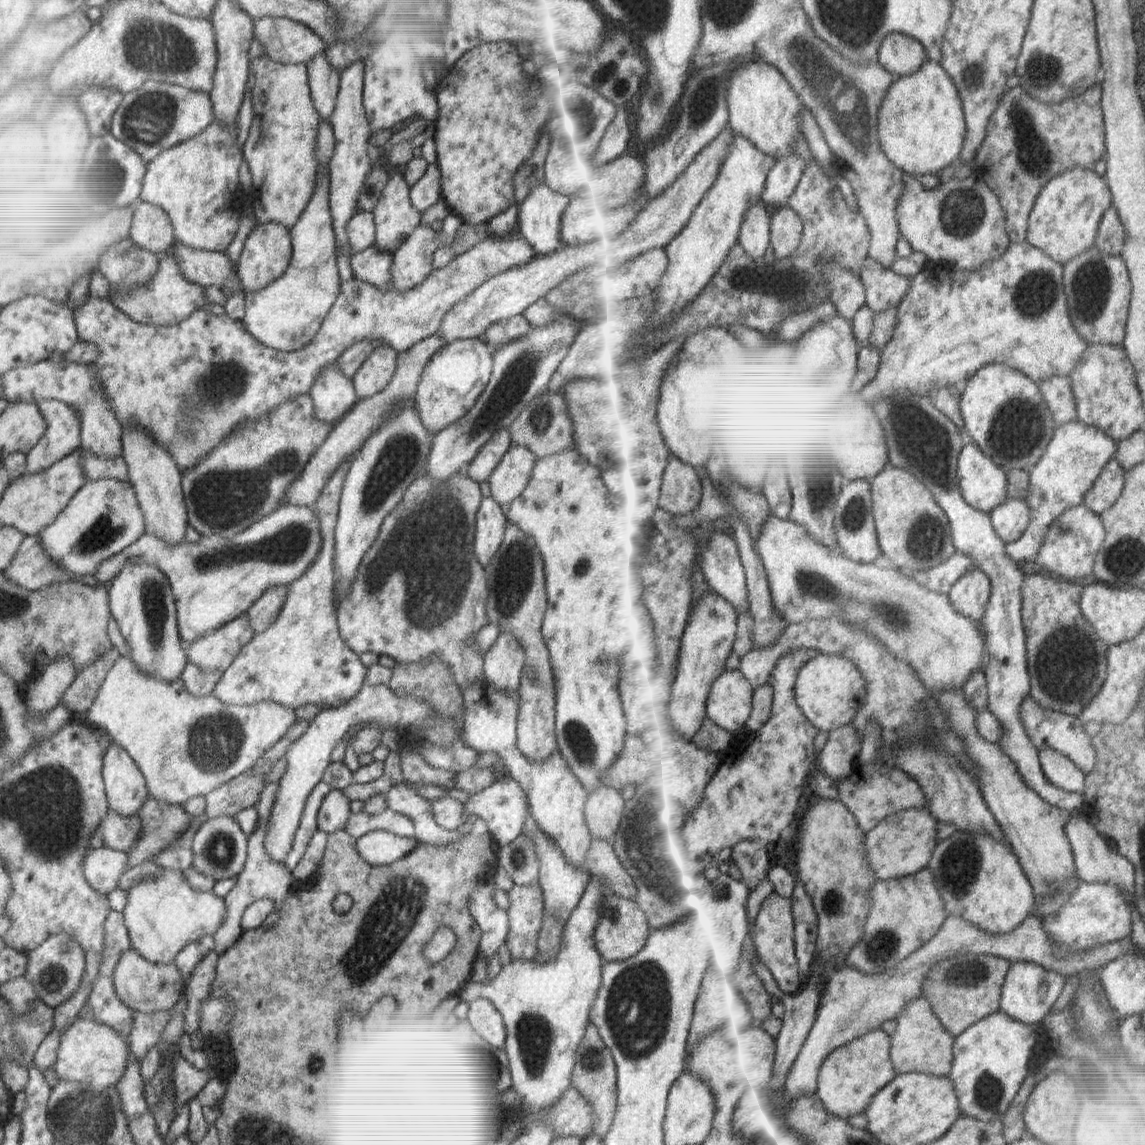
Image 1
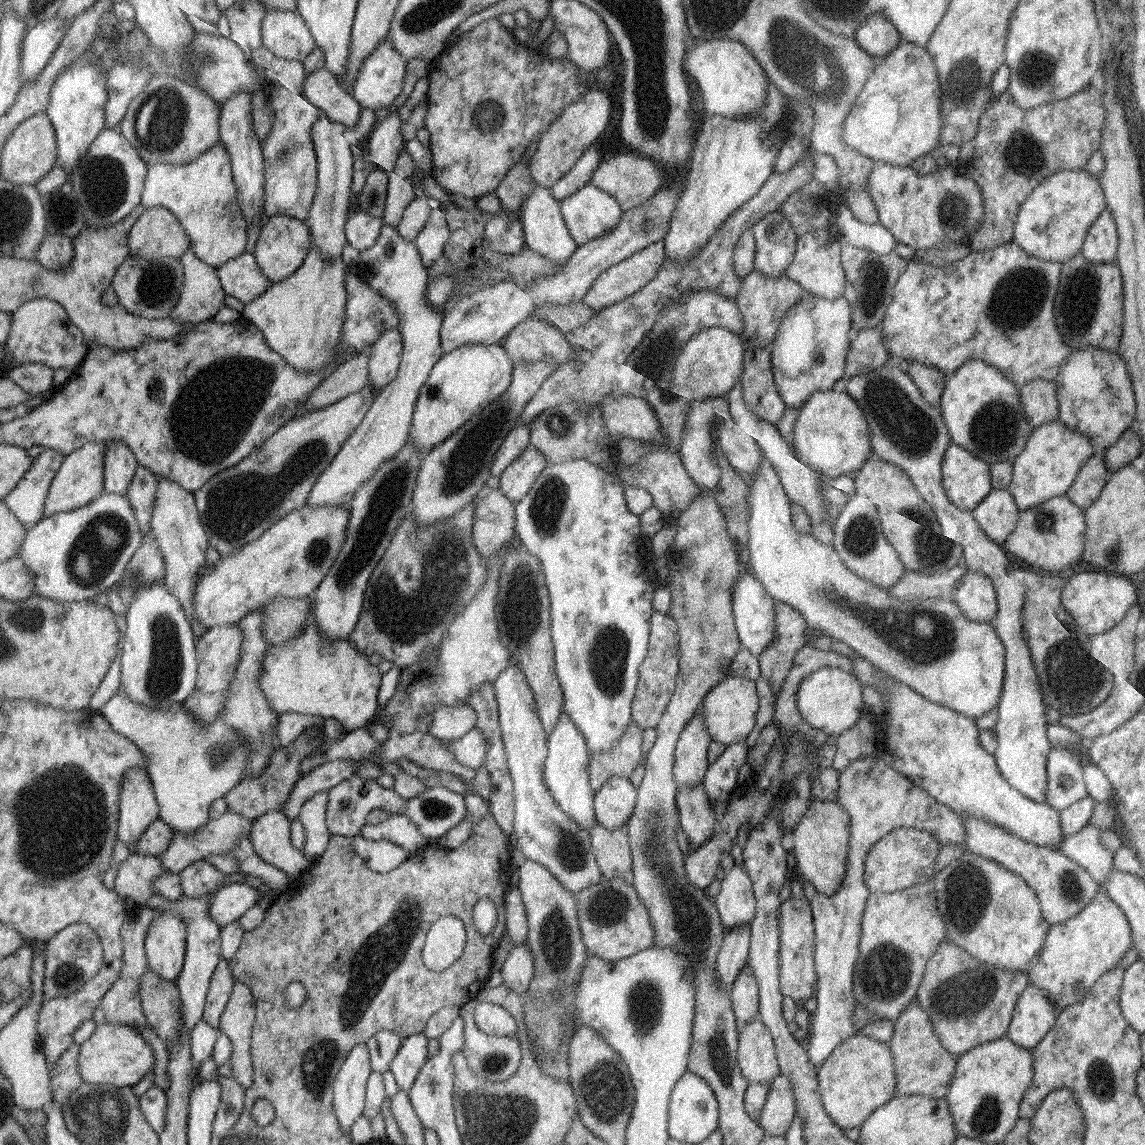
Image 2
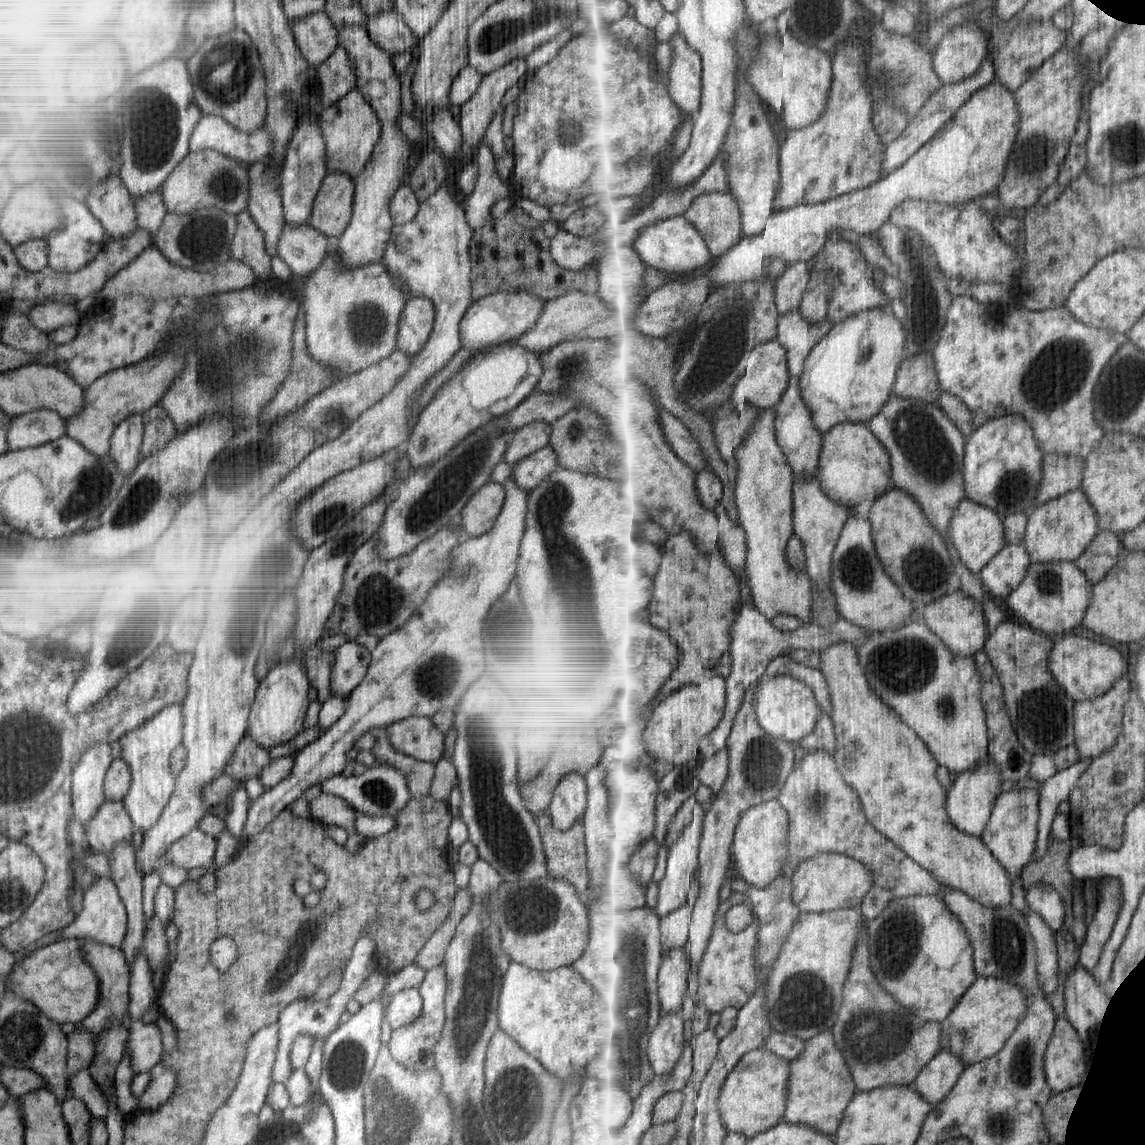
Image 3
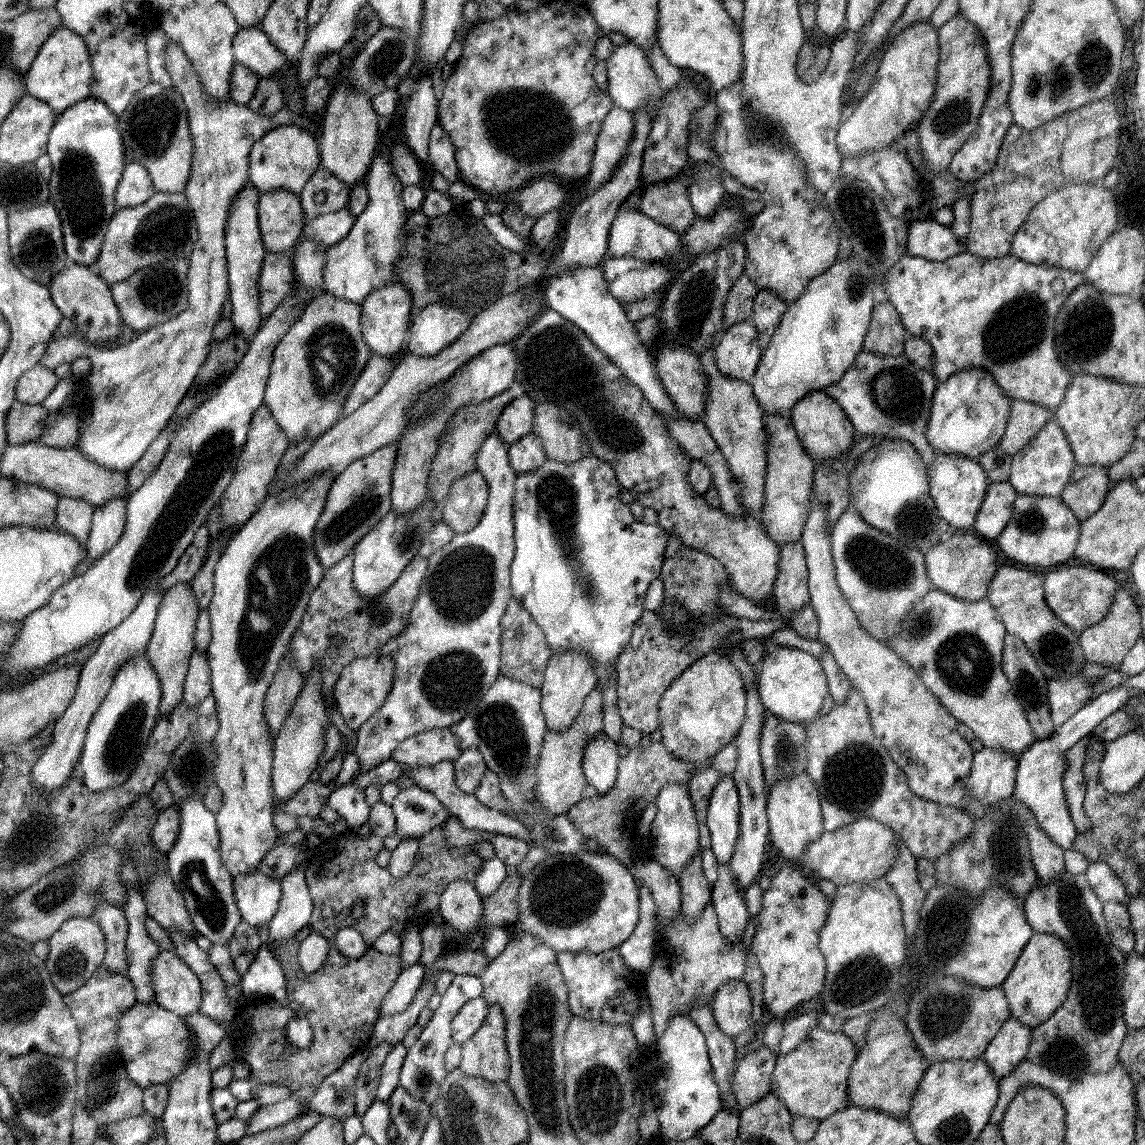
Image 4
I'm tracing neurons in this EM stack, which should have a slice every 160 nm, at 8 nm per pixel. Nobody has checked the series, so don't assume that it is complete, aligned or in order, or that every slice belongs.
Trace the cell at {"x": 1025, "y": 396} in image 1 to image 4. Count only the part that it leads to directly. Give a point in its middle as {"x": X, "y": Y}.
{"x": 970, "y": 411}

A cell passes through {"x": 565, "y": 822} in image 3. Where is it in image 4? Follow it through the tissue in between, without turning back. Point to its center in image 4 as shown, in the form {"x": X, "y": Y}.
{"x": 602, "y": 761}

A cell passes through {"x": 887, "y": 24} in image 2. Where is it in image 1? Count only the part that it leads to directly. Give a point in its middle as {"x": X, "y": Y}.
{"x": 901, "y": 56}

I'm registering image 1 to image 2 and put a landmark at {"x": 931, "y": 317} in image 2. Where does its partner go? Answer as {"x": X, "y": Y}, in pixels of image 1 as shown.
{"x": 941, "y": 318}

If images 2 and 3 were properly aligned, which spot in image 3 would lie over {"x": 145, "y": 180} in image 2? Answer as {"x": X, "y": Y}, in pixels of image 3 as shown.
{"x": 201, "y": 125}

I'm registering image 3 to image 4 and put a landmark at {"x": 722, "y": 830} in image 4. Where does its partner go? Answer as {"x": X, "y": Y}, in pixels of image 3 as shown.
{"x": 679, "y": 852}

